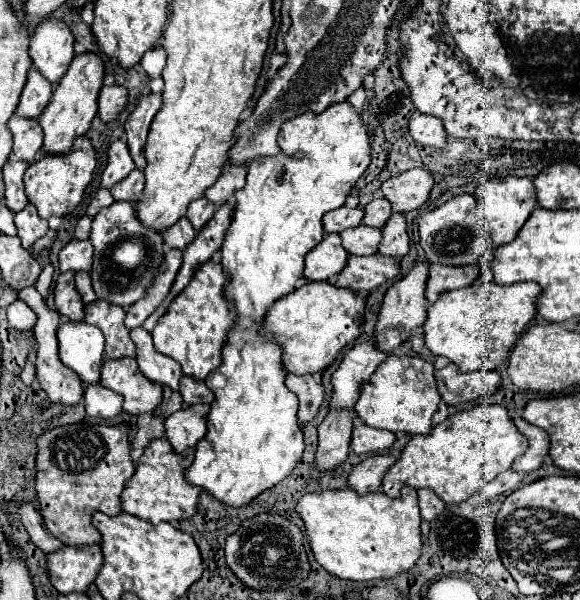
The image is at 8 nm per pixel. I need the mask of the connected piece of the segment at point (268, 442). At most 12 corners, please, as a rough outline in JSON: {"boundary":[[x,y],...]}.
{"boundary":[[347,101],[285,121],[221,247],[235,305],[189,483],[241,507],[303,453],[283,345],[323,215],[367,169]]}

